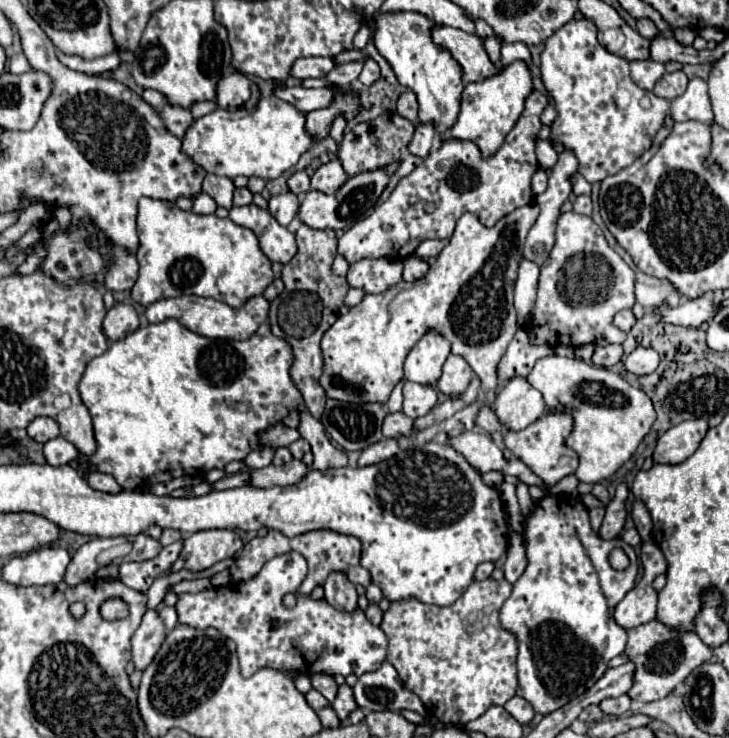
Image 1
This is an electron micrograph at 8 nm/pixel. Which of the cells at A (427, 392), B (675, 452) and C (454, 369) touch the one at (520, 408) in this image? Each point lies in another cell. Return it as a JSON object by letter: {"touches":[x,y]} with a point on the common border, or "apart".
{"A":"apart","B":"apart","C":"apart"}

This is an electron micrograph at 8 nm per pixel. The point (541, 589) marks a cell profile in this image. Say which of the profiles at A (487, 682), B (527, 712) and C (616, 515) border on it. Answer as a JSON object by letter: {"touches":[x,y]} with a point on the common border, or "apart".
{"A":{"touches":[513,636]},"B":{"touches":[527,701]},"C":{"touches":[607,539]}}

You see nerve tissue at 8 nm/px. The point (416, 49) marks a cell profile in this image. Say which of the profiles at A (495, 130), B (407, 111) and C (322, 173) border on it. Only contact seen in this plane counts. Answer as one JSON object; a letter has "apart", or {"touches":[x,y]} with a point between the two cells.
{"A":{"touches":[459,107]},"B":{"touches":[416,101]},"C":"apart"}

